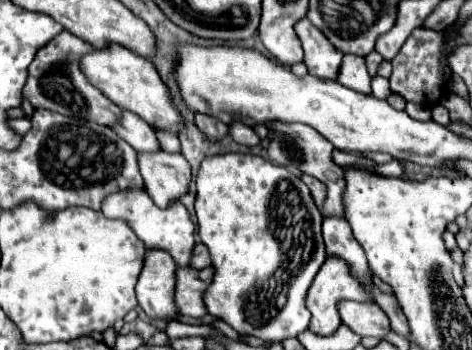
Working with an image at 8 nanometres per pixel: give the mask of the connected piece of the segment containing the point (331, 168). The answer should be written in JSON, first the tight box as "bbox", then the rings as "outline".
{"bbox":[269,122,345,216],"outline":[[[271,122],[269,128],[269,160],[281,166],[295,166],[305,174],[315,176],[317,180],[323,180],[327,184],[327,200],[323,204],[323,214],[327,216],[343,216],[343,204],[341,204],[341,188],[345,188],[343,180],[343,168],[337,166],[331,158],[333,144],[325,140],[323,136],[317,136],[317,132],[305,124],[285,124],[285,122]]]}

